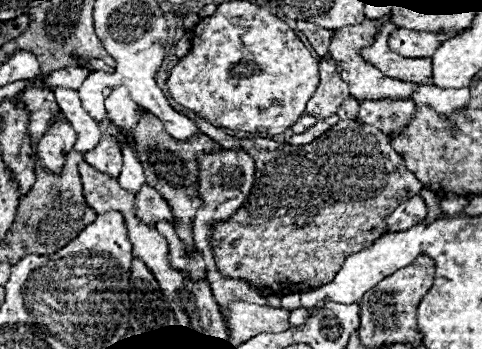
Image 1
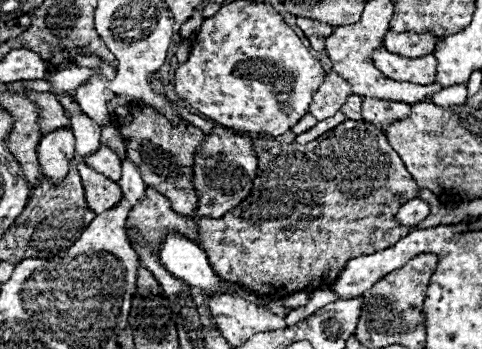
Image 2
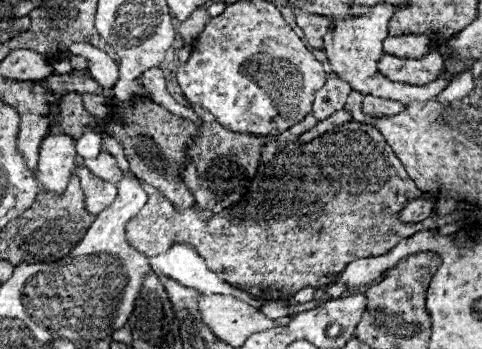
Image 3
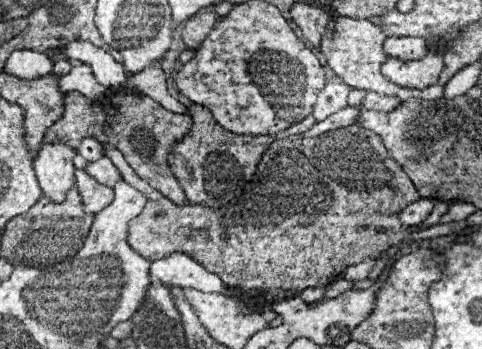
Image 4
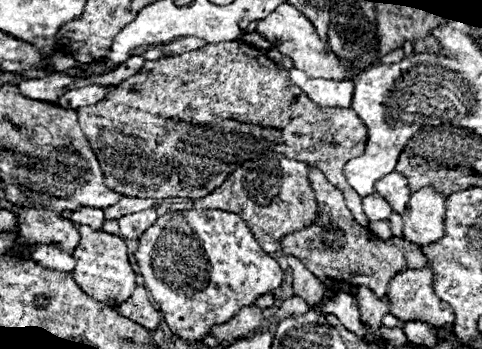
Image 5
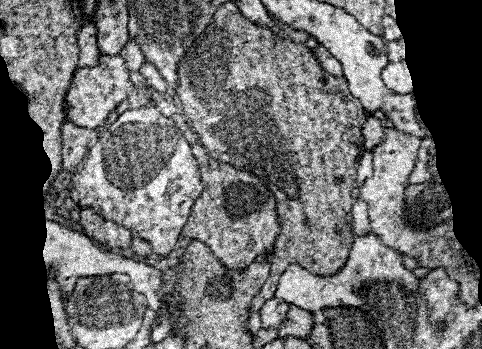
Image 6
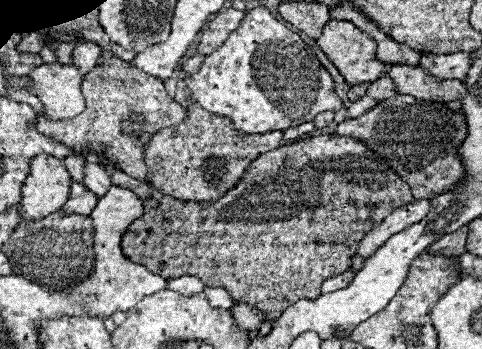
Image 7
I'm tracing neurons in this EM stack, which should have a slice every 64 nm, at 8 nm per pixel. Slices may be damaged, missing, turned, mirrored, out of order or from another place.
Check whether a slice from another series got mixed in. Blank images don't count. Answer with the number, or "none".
none

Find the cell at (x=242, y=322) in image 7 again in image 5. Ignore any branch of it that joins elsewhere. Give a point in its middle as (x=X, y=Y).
(x=255, y=39)

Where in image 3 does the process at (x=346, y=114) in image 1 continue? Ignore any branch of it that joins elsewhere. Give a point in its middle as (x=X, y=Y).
(x=355, y=101)

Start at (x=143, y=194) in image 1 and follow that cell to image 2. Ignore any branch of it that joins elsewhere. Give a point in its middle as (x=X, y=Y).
(x=315, y=206)

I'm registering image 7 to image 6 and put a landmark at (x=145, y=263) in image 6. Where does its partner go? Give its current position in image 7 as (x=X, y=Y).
(x=174, y=62)

